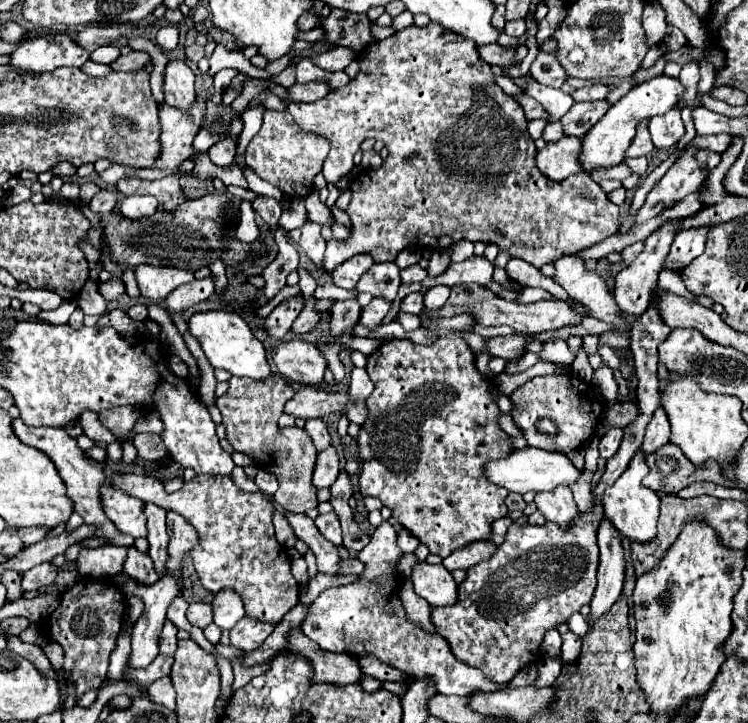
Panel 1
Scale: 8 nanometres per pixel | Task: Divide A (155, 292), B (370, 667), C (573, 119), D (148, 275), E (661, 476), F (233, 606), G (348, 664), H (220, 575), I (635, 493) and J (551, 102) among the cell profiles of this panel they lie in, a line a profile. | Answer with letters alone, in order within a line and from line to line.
A D
B
C
E
F
G
H
I
J

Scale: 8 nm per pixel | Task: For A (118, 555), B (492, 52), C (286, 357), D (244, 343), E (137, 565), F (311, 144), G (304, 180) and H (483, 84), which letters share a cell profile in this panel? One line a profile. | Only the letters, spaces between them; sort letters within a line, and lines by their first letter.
A
B
C
D
E
F G
H

